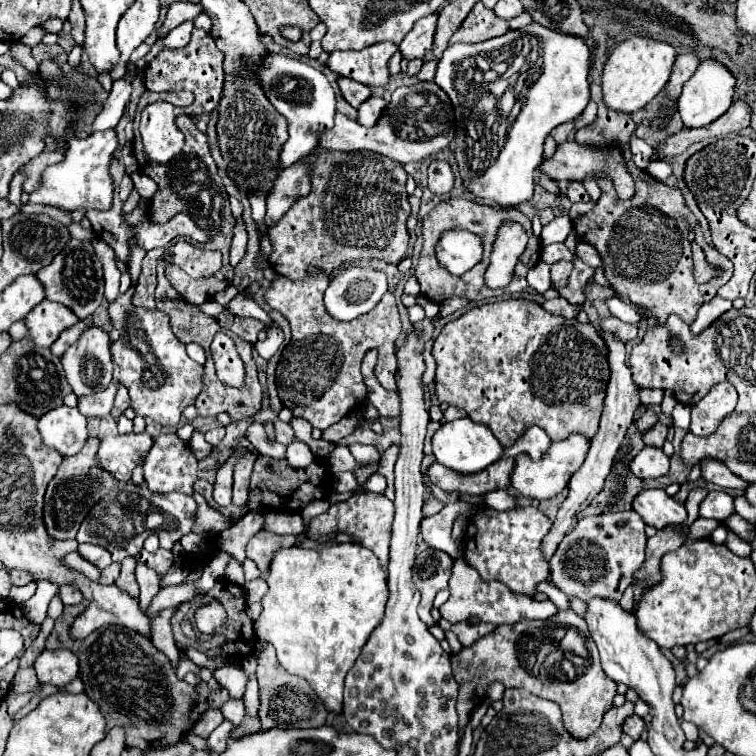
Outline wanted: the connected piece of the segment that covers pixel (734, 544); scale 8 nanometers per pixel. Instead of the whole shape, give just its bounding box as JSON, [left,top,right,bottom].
[723,523,752,557]

